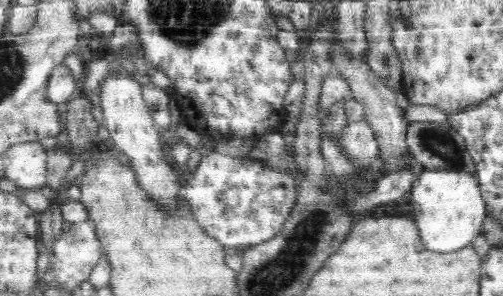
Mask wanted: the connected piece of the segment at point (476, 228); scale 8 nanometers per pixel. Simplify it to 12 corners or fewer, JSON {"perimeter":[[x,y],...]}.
{"perimeter":[[425,169],[408,212],[422,244],[454,252],[482,234],[474,174]]}

